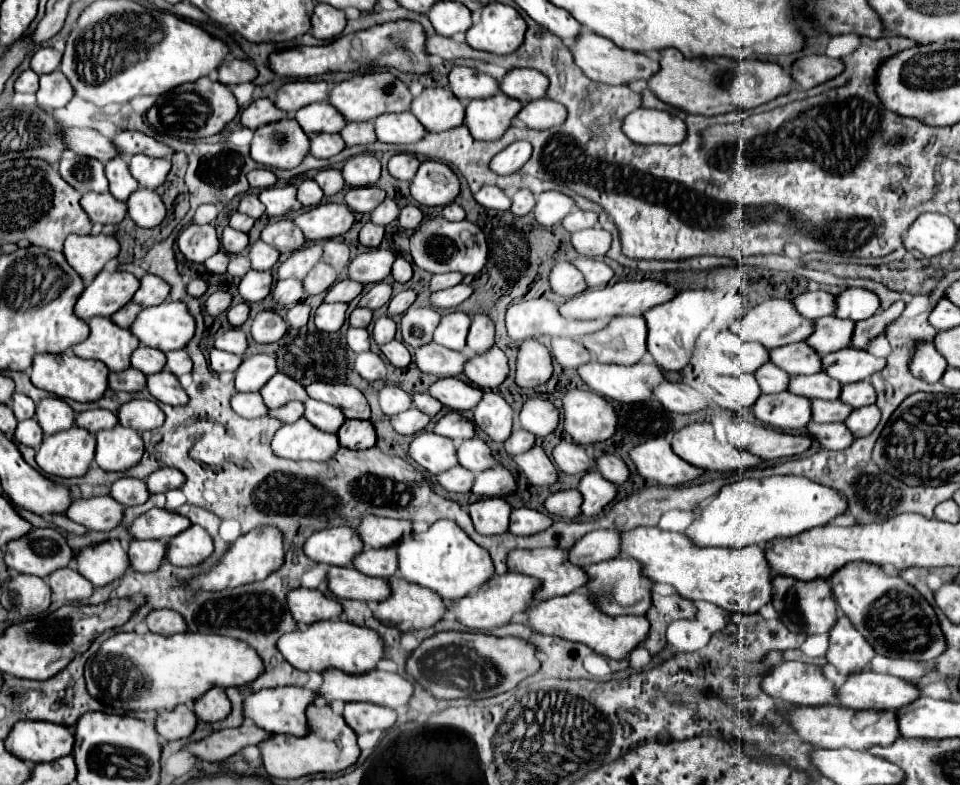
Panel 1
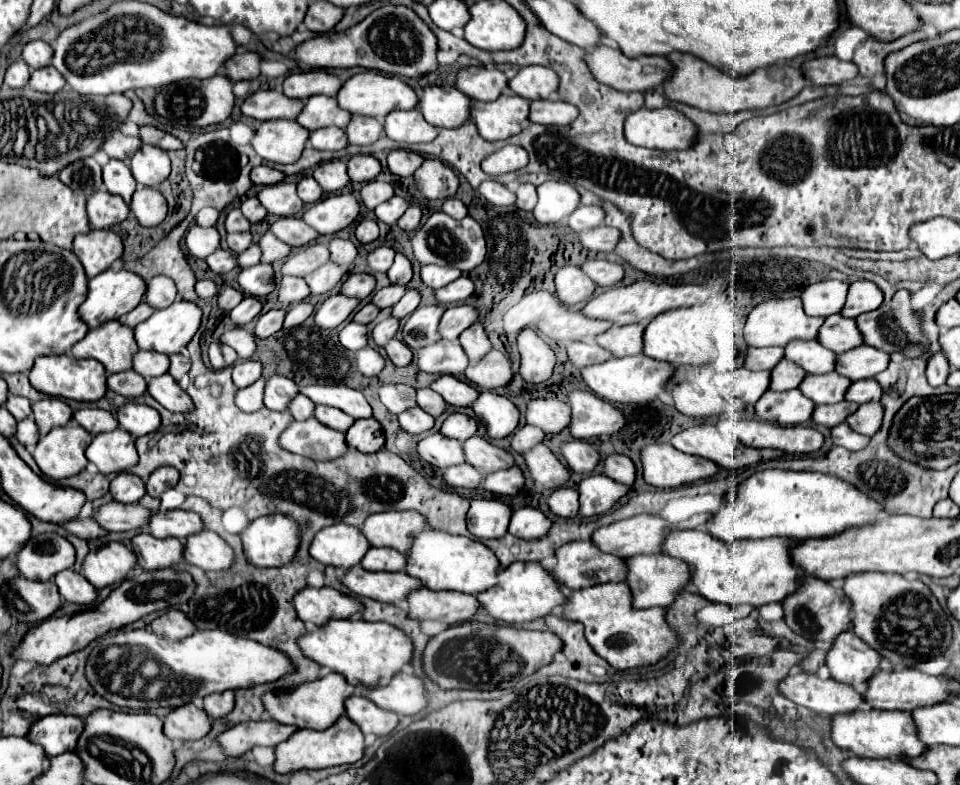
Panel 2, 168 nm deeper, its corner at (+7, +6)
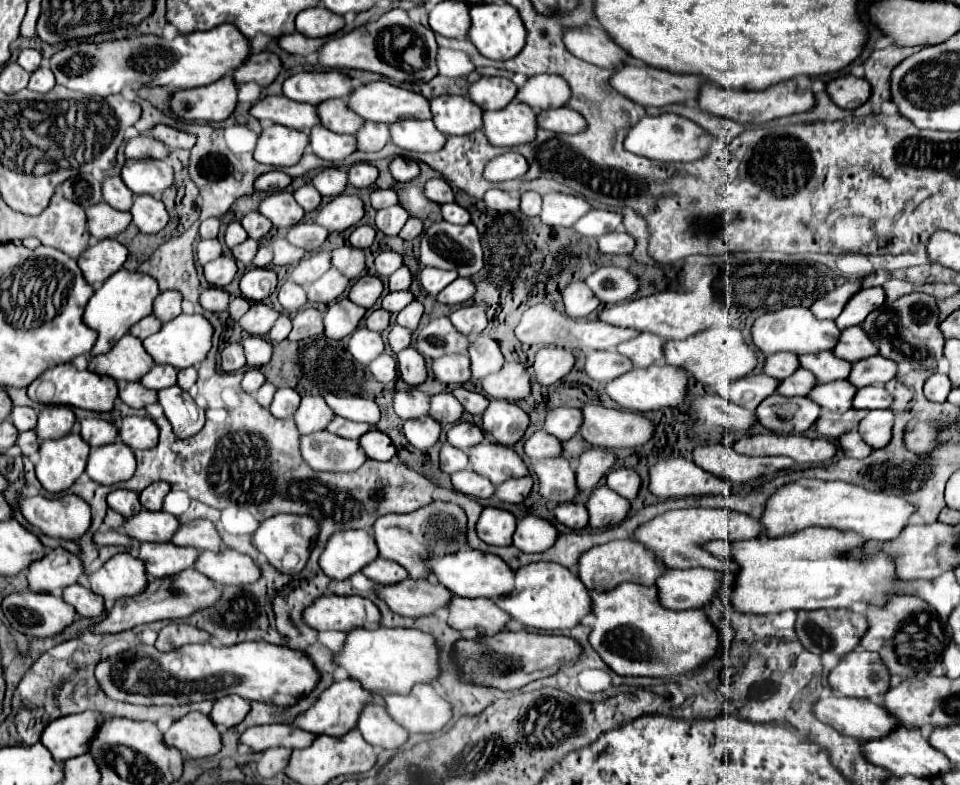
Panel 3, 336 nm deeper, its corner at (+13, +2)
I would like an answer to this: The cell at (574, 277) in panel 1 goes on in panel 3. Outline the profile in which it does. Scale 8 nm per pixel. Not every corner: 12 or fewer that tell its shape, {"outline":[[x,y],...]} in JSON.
{"outline":[[585,282],[563,288],[567,316],[583,318],[601,302]]}

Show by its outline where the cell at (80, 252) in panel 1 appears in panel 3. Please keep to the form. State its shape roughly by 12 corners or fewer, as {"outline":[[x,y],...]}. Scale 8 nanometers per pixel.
{"outline":[[105,238],[81,252],[89,284],[101,284],[127,260],[127,248]]}

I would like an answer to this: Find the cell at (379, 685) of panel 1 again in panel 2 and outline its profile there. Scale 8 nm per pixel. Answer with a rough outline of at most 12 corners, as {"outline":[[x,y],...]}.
{"outline":[[399,672],[365,696],[399,716],[429,704],[423,680]]}

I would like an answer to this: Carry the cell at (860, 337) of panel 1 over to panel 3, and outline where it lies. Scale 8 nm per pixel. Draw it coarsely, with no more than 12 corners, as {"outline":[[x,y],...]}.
{"outline":[[913,292],[861,328],[881,356],[935,370],[943,350],[937,300]]}

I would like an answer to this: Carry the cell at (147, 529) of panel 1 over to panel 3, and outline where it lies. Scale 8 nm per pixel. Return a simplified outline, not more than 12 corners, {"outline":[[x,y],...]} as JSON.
{"outline":[[209,520],[181,524],[171,544],[197,550],[223,548]]}

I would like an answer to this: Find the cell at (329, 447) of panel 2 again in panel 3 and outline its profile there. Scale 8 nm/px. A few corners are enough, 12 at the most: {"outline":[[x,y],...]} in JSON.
{"outline":[[327,430],[301,436],[313,470],[351,472],[367,460],[357,440]]}

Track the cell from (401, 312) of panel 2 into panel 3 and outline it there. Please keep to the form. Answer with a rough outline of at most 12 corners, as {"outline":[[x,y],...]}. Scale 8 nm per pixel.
{"outline":[[413,300],[397,314],[395,322],[415,330],[423,306]]}

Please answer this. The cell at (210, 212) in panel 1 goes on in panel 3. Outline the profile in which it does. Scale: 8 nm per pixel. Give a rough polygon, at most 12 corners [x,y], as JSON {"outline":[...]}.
{"outline":[[207,218],[199,226],[201,238],[217,238],[219,220]]}

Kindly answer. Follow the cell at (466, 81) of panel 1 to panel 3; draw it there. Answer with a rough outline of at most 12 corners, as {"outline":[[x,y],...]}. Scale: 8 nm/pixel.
{"outline":[[479,78],[469,98],[483,110],[505,108],[517,94],[507,78]]}

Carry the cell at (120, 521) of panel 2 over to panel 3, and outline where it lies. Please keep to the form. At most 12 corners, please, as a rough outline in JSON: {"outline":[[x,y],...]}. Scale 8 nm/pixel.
{"outline":[[143,508],[119,530],[139,542],[167,542],[179,522]]}

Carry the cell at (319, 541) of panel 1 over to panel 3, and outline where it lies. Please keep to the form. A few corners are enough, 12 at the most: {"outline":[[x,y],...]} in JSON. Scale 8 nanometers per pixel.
{"outline":[[365,530],[335,532],[321,570],[345,580],[379,556]]}

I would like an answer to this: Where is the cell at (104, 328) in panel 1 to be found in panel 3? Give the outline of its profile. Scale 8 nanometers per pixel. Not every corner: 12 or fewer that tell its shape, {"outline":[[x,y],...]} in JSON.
{"outline":[[125,334],[89,370],[137,382],[153,358]]}

